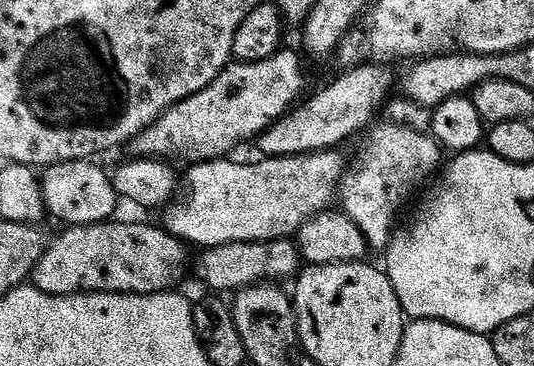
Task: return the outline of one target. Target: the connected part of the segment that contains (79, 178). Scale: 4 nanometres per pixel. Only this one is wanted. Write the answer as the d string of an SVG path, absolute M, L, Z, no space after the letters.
M80 160L77 162L59 162L56 166L46 167L41 174L41 185L43 187L43 205L46 213L55 218L67 222L68 227L88 226L91 222L103 222L112 217L117 203L117 195L111 183L110 173L102 170L95 160Z

